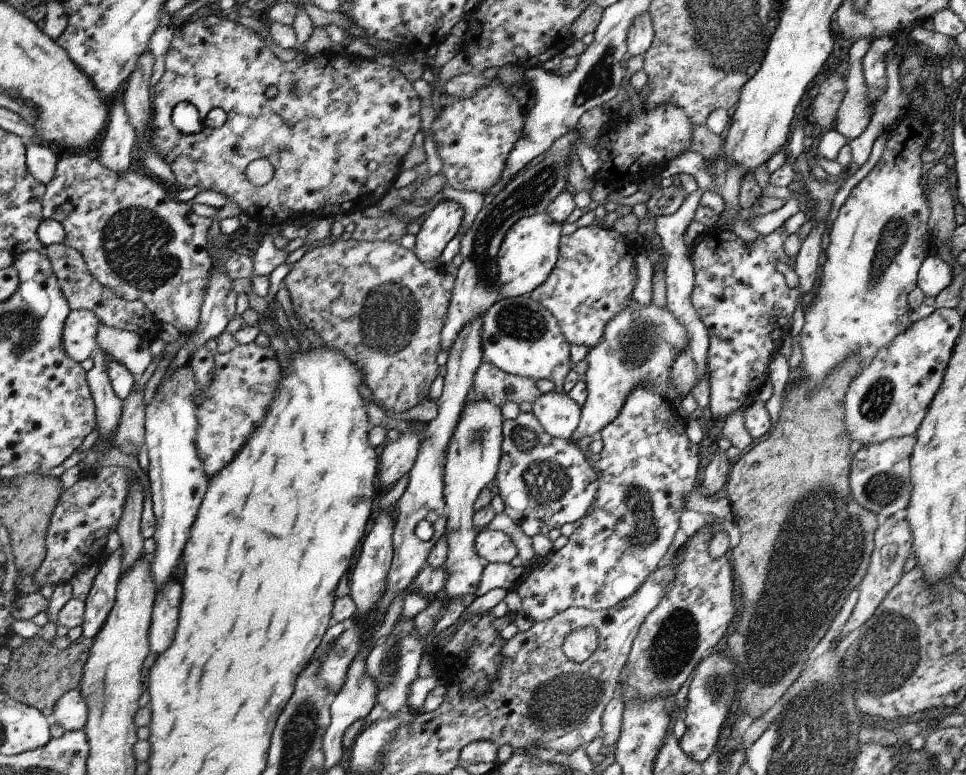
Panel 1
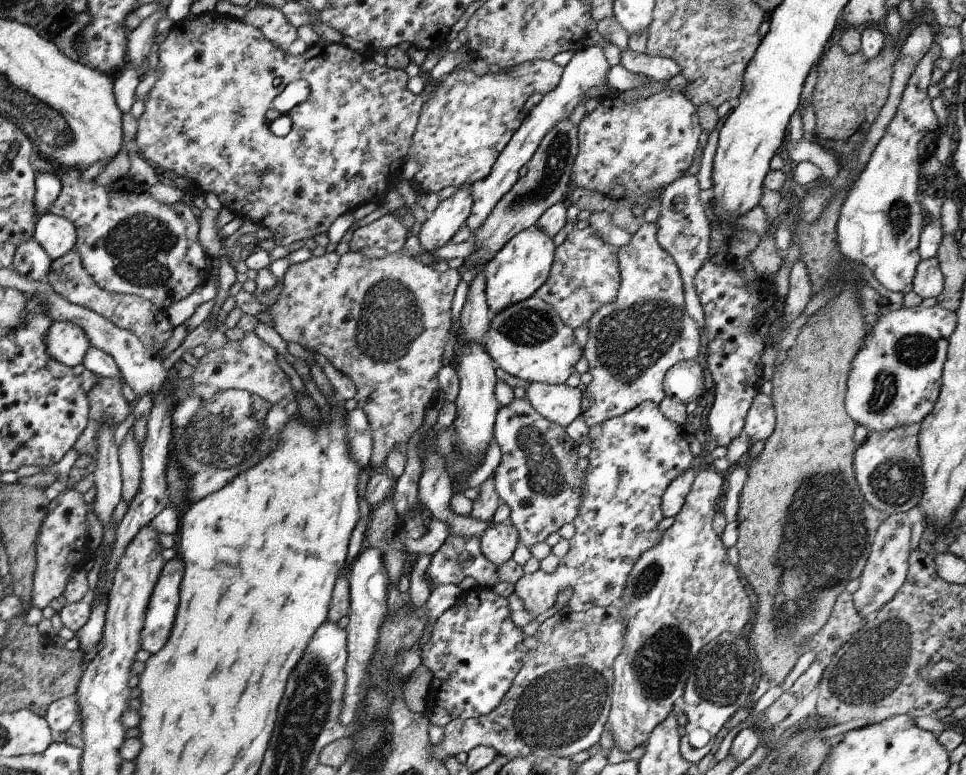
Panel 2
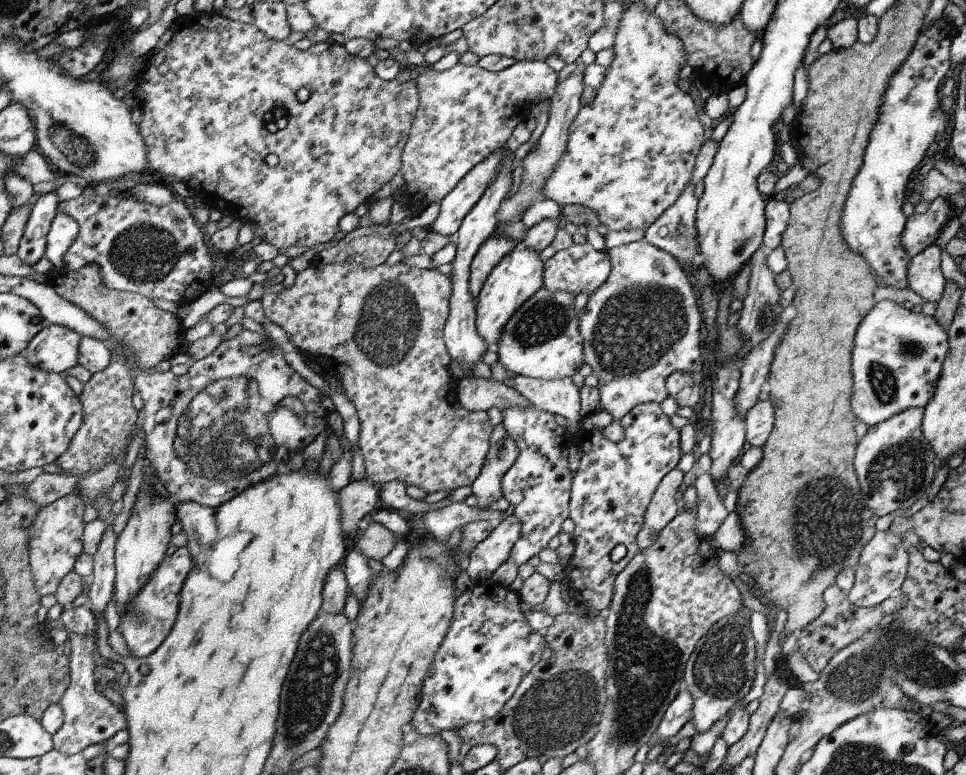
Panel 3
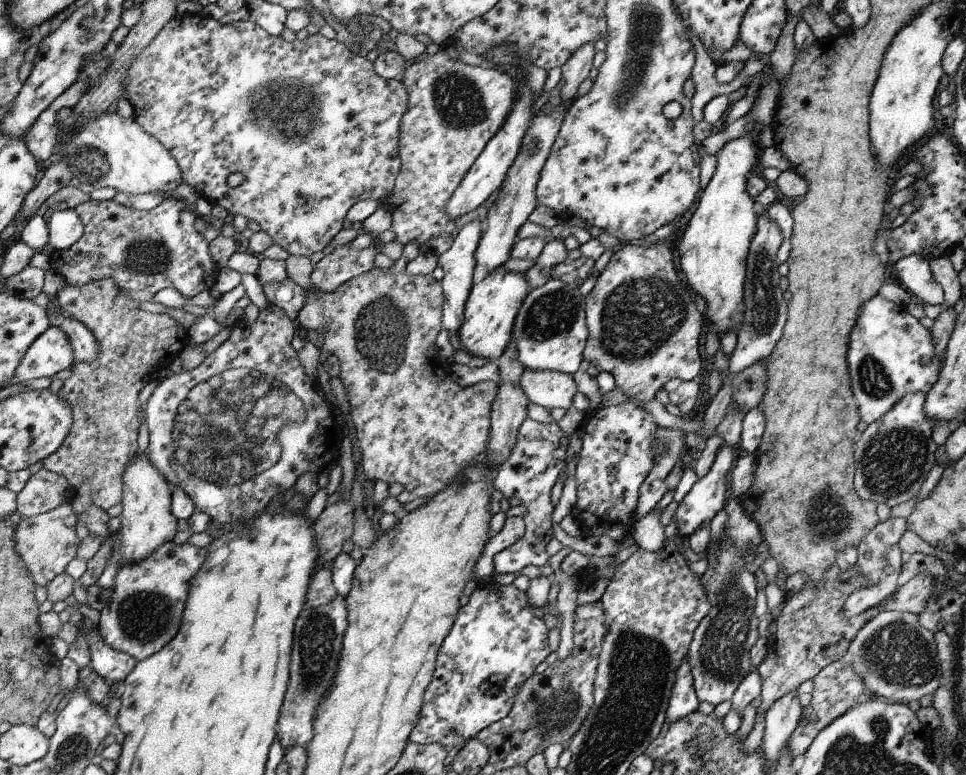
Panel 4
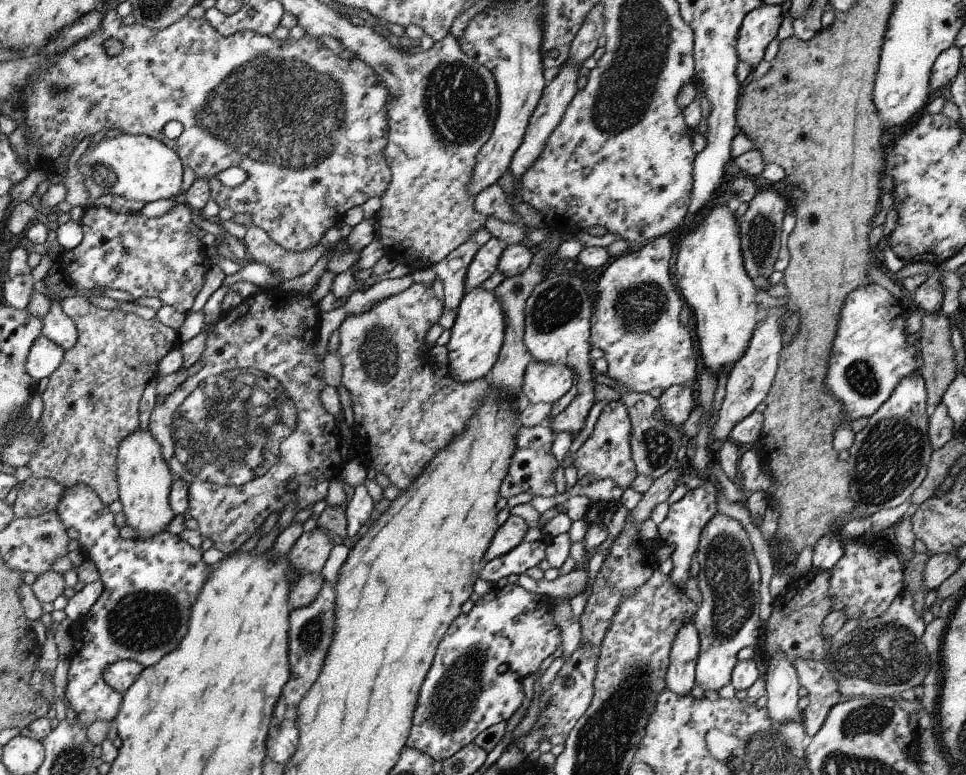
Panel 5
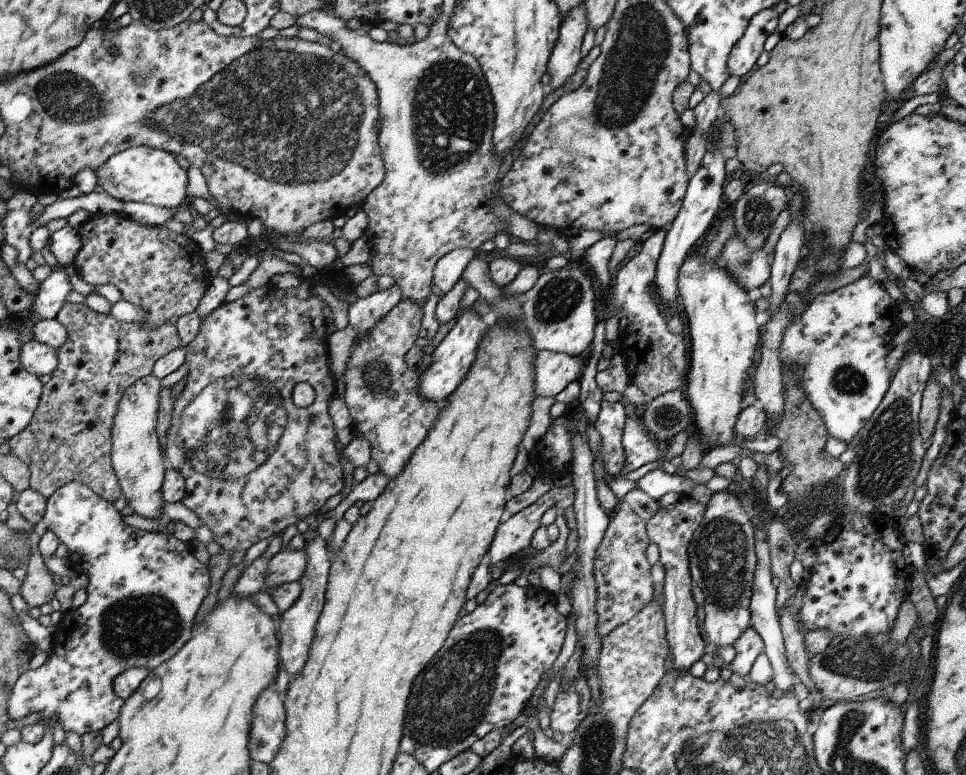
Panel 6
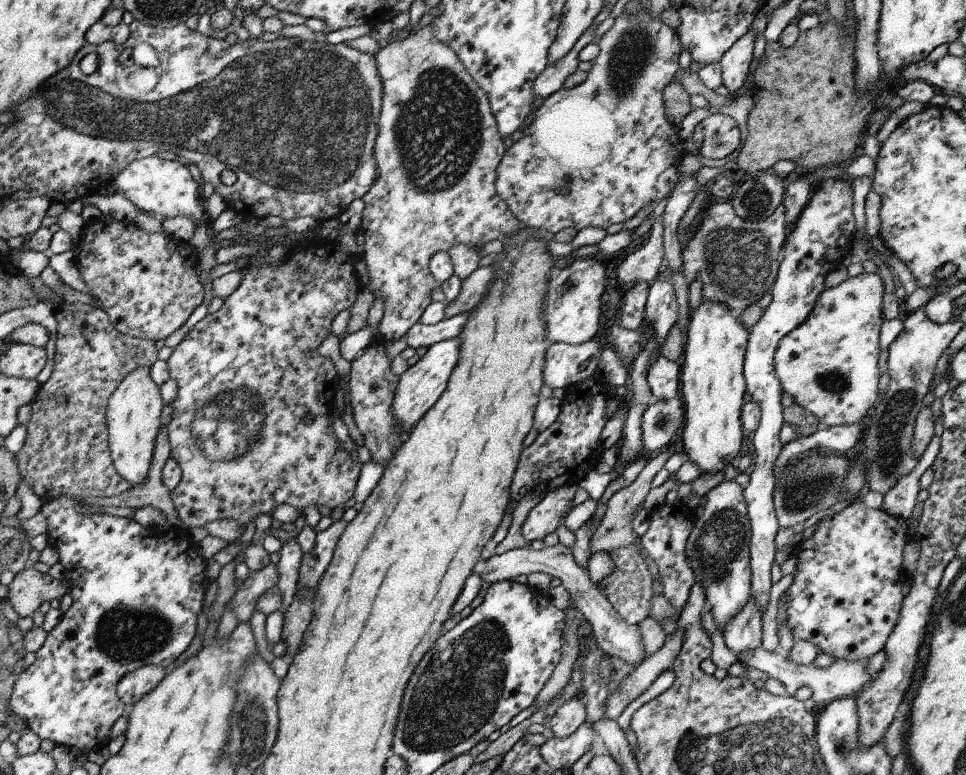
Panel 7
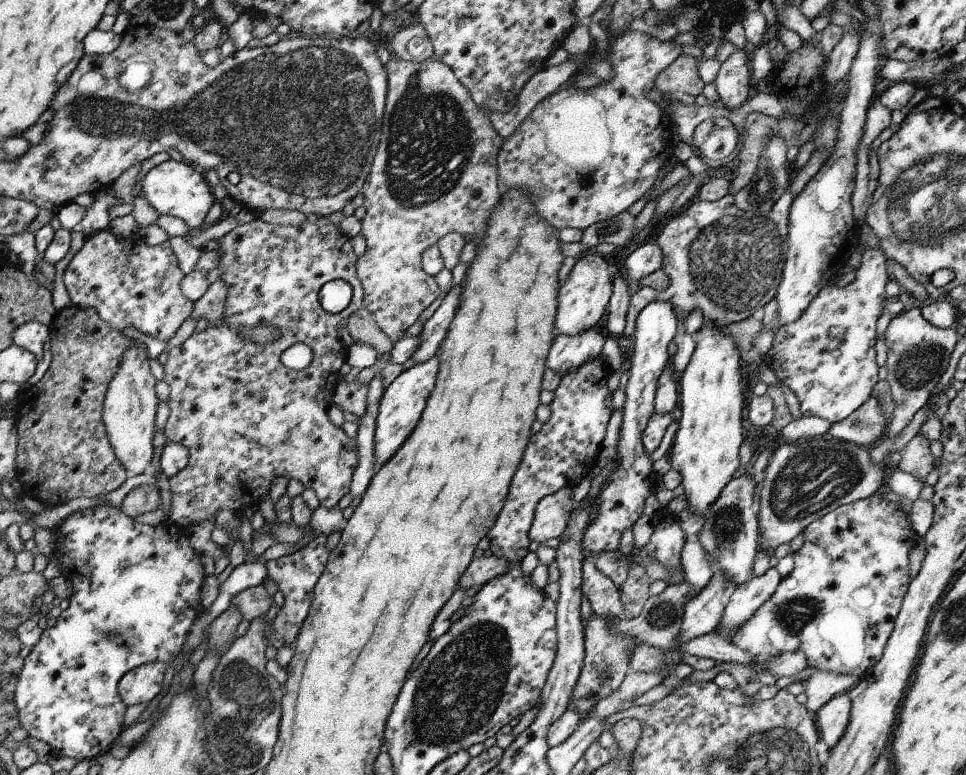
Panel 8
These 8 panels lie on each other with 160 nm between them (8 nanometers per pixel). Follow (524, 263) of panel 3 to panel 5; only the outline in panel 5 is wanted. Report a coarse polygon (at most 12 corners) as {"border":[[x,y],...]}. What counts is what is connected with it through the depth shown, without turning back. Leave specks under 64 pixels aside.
{"border":[[493,291],[466,293],[447,365],[458,382],[488,378],[504,340]]}

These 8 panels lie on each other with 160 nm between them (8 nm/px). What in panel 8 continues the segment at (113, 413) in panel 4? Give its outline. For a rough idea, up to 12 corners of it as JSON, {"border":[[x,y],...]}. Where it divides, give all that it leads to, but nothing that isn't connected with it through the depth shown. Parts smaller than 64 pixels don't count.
{"border":[[92,307],[49,324],[16,396],[16,477],[46,507],[128,478],[103,423],[136,340]]}

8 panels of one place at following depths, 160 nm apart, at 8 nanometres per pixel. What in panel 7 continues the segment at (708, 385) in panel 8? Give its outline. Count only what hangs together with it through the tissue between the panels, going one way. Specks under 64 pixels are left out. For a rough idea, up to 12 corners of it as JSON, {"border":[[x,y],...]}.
{"border":[[703,299],[681,368],[682,442],[701,475],[742,448],[748,339]]}

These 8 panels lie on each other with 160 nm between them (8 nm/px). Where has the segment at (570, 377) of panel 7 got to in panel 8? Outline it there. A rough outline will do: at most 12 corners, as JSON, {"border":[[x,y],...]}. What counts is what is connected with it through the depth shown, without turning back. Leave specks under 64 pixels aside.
{"border":[[593,327],[560,333],[547,367],[562,376],[597,357],[605,337]]}

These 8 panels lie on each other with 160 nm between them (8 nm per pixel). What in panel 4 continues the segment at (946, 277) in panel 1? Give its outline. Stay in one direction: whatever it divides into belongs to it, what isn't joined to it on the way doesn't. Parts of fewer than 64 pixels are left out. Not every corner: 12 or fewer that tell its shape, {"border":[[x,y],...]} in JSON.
{"border":[[910,255],[897,260],[905,292],[924,305],[944,302],[929,262]]}

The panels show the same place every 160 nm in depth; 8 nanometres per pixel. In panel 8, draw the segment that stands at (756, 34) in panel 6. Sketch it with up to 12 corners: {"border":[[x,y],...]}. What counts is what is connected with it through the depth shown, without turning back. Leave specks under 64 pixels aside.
{"border":[[743,49],[731,54],[714,84],[729,111],[752,96]]}

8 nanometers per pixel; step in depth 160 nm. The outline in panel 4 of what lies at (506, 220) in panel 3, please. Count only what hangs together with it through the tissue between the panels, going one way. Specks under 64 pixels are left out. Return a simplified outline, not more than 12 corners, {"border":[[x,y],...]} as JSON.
{"border":[[595,42],[577,48],[561,66],[559,98],[567,110],[592,70]]}

